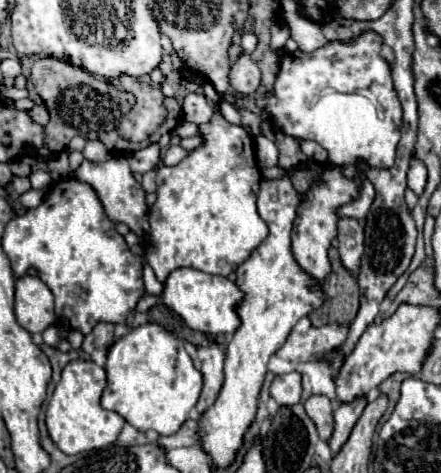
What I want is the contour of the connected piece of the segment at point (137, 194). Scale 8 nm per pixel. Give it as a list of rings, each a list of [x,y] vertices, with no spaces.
[[[112,156],[106,162],[88,162],[84,160],[82,166],[74,172],[74,178],[90,184],[94,188],[94,192],[98,194],[106,216],[112,222],[124,222],[132,232],[136,232],[138,236],[146,236],[150,232],[150,218],[148,218],[148,204],[146,204],[146,192],[140,186],[140,182],[136,182],[136,178],[132,176],[132,170],[128,166],[128,160],[124,156]]]

